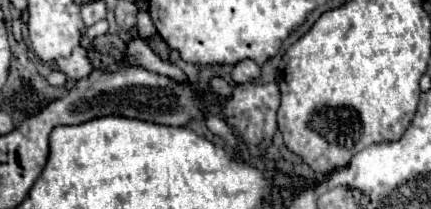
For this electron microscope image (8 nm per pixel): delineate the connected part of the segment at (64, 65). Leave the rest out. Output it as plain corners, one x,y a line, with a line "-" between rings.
75,47
69,57
59,59
57,69
61,69
69,79
83,79
93,71
91,61
87,59
85,49
81,49
81,47

